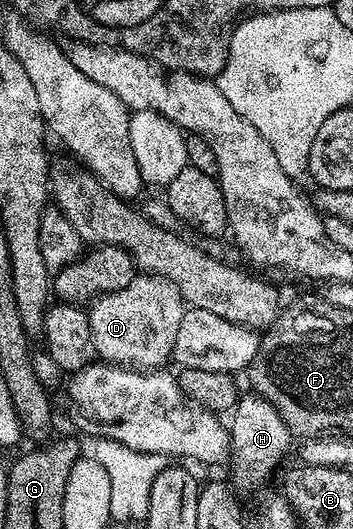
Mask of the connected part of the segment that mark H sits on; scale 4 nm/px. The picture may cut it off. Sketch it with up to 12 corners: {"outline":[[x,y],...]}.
{"outline":[[254,392],[230,417],[230,482],[252,490],[294,436]]}

